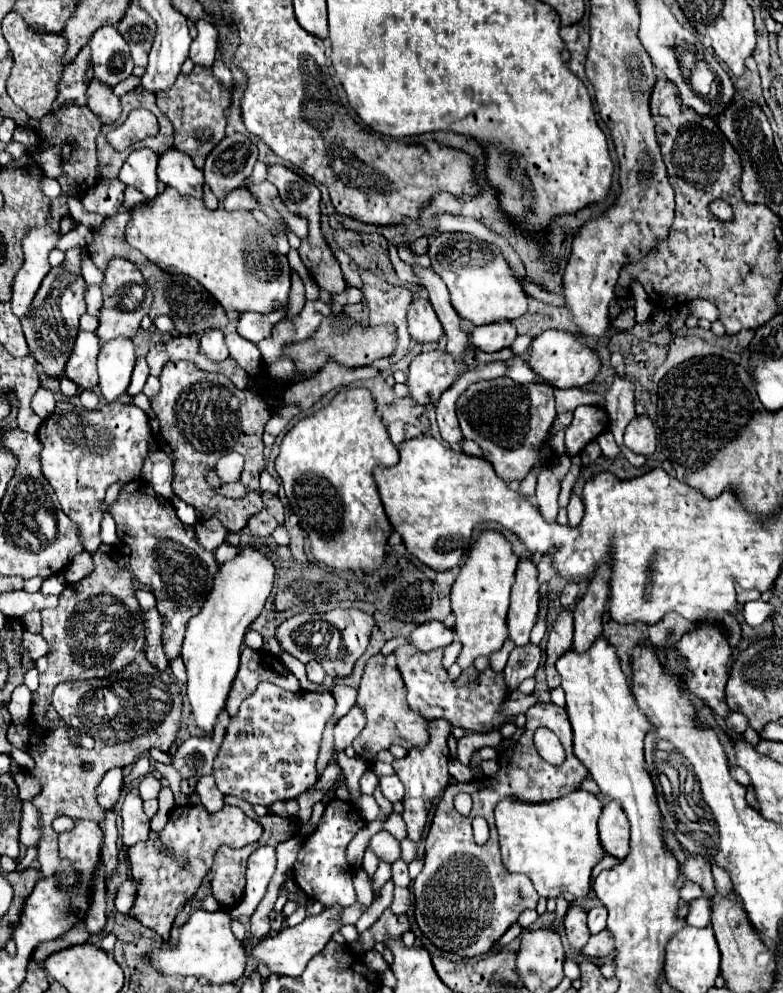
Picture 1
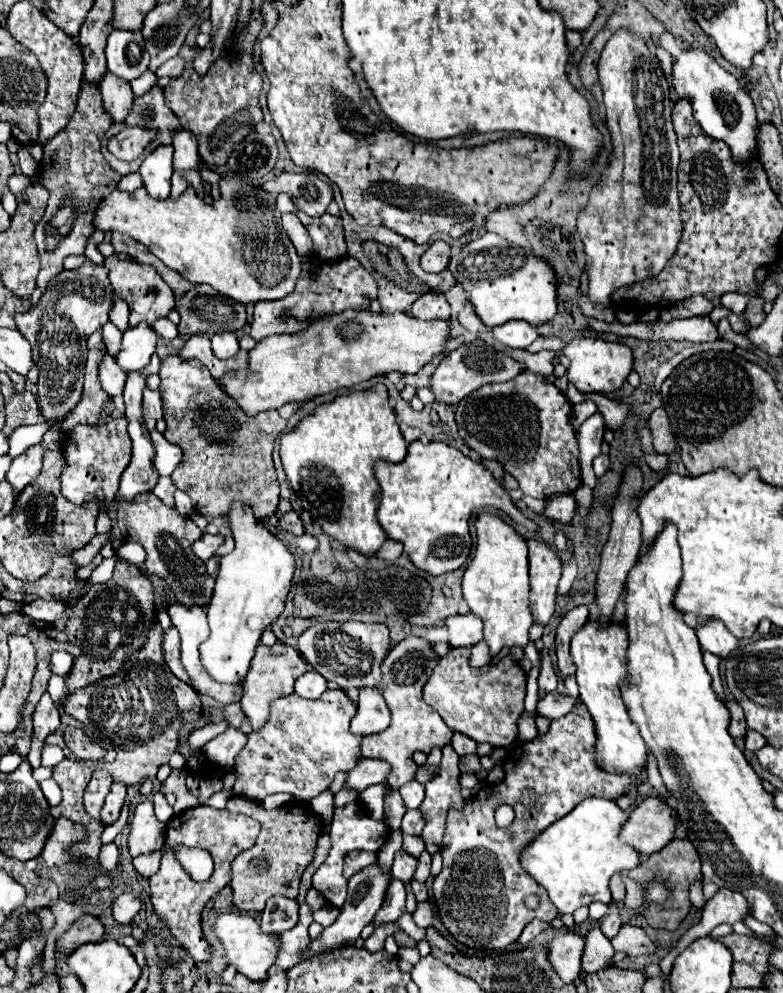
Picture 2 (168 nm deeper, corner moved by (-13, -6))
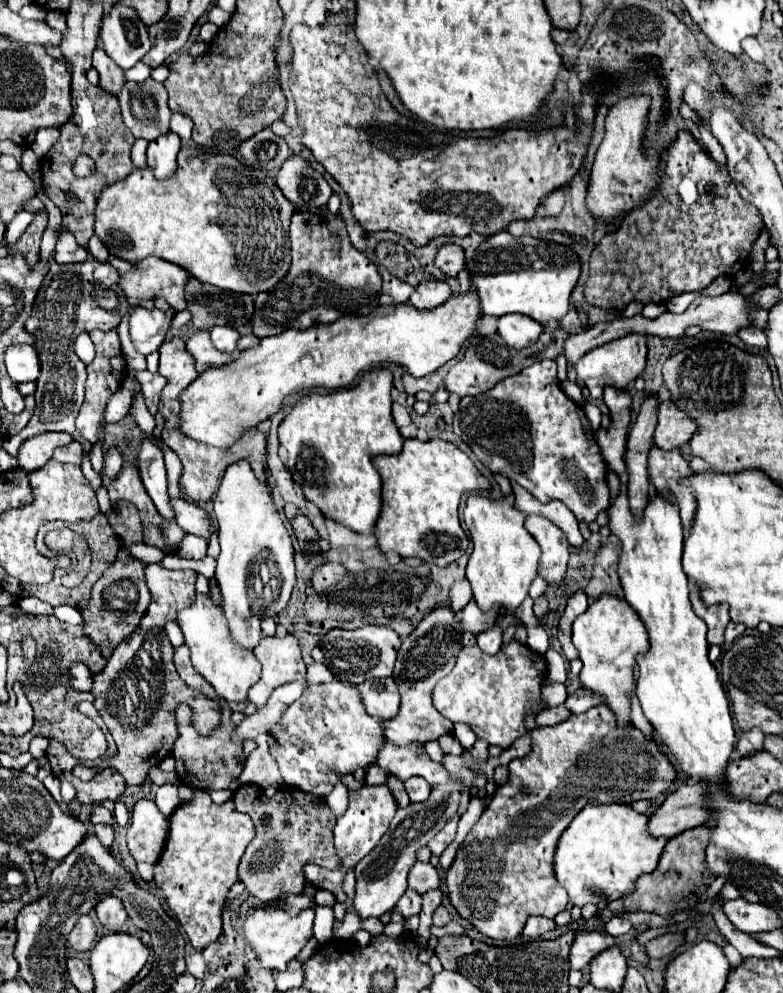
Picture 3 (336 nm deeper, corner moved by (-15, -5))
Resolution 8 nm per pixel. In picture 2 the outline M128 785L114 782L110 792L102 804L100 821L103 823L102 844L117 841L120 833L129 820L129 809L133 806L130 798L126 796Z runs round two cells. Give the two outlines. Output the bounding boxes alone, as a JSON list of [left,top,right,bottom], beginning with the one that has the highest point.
[[100,782,128,826],[102,796,133,844]]

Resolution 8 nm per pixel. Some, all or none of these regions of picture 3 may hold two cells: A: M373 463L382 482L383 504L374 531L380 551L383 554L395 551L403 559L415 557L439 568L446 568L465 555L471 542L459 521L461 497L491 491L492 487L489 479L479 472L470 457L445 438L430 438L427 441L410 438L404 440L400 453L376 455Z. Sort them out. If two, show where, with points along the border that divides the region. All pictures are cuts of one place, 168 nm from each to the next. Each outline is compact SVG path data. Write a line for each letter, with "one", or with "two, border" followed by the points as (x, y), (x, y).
A: one

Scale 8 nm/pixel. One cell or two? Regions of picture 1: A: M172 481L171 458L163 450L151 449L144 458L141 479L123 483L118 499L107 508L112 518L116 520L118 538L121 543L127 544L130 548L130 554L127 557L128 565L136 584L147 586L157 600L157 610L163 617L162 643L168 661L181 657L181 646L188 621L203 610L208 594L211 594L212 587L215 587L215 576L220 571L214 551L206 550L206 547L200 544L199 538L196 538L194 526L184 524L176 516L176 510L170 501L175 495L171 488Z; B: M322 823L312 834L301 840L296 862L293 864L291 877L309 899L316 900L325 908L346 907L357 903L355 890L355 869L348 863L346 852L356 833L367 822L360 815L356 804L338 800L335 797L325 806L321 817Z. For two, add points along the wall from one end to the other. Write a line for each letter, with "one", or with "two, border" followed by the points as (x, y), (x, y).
A: two, border (141, 479), (157, 494), (169, 500)
B: one

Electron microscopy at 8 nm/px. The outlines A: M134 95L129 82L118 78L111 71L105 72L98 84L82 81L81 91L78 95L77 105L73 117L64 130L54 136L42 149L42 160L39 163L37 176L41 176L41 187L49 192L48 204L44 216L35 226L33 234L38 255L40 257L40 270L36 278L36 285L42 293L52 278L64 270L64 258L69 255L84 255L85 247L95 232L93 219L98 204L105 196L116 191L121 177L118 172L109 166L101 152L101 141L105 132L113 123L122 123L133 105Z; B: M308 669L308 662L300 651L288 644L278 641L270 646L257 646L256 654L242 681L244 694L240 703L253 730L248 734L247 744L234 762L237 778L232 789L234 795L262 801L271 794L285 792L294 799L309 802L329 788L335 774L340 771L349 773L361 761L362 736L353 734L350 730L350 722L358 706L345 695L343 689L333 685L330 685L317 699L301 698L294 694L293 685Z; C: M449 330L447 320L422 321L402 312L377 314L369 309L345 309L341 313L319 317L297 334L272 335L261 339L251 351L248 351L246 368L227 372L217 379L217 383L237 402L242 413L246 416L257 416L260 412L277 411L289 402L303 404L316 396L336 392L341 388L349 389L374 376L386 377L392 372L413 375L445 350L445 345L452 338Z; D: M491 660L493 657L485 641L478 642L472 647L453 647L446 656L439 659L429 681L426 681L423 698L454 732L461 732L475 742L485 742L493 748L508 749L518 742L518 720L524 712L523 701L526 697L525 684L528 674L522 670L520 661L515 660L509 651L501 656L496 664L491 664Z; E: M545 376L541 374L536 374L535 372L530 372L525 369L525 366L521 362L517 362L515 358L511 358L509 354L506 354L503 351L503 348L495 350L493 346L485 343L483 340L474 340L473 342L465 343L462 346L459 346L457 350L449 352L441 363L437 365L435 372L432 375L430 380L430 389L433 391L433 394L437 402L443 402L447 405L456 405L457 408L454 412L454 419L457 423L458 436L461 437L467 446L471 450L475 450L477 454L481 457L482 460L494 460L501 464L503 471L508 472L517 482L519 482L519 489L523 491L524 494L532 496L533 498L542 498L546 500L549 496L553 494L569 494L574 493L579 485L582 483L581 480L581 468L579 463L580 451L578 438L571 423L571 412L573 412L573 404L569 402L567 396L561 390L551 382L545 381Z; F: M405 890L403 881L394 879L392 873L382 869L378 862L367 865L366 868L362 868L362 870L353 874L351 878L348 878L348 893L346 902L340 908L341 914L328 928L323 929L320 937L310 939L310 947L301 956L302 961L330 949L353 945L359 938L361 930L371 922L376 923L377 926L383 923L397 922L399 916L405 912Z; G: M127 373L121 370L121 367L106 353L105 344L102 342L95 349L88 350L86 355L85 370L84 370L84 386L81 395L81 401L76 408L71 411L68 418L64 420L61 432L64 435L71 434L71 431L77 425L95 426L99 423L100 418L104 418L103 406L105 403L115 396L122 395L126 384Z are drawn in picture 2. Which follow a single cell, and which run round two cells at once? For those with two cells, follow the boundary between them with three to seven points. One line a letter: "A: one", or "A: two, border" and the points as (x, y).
A: two, border (98, 84), (103, 106), (114, 122)
B: two, border (293, 693), (276, 698), (269, 705), (269, 715), (264, 724), (257, 731), (252, 732)
C: one
D: two, border (470, 647), (469, 662), (471, 664), (474, 666), (490, 664)
E: two, border (525, 370), (506, 381), (486, 383), (455, 404)
F: two, border (394, 879), (388, 884), (383, 903), (377, 910), (373, 921)
G: two, border (105, 352), (101, 358), (97, 375), (102, 389), (110, 397)

